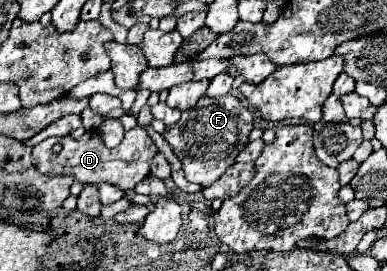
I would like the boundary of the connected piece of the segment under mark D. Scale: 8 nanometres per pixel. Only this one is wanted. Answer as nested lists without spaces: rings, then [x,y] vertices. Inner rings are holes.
[[[135,126],[133,130],[129,130],[125,134],[123,142],[117,148],[111,148],[111,150],[103,144],[99,134],[93,132],[93,130],[85,132],[79,140],[75,140],[71,136],[47,138],[33,148],[33,164],[43,174],[51,174],[51,176],[71,174],[81,184],[109,182],[109,184],[119,186],[121,190],[131,190],[131,188],[135,188],[137,182],[141,182],[145,176],[149,176],[149,172],[151,172],[149,164],[151,164],[151,158],[155,154],[157,154],[157,146],[153,144],[151,136],[141,126]],[[55,144],[61,144],[59,154],[53,152]]]

